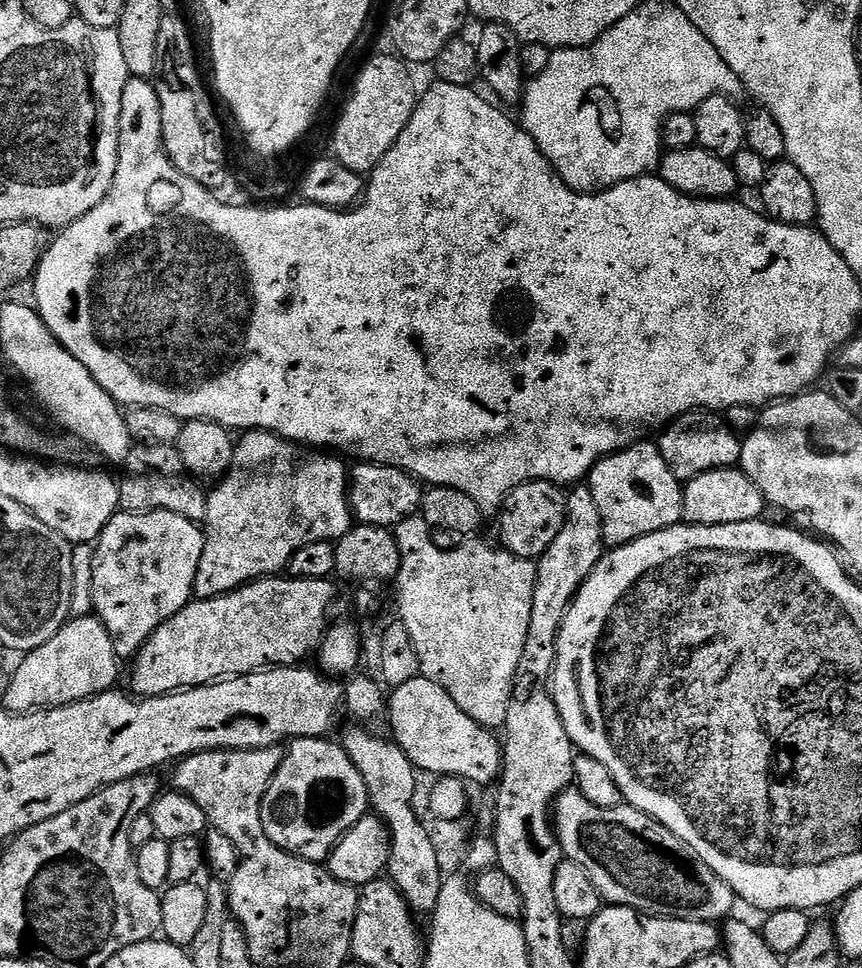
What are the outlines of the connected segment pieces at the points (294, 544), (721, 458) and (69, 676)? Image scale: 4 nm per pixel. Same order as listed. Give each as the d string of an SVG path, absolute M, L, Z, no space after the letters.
M248 430L243 433L244 436L235 441L236 453L234 454L234 462L230 466L230 470L224 476L224 479L215 485L213 492L207 493L208 509L202 521L204 533L204 553L202 554L202 562L198 562L198 574L194 582L194 596L198 600L209 600L215 596L221 596L227 592L234 591L244 584L251 584L254 580L263 580L271 578L277 574L283 573L288 567L290 558L298 550L302 550L302 546L310 546L310 542L322 542L323 540L337 541L341 540L347 532L354 526L354 517L352 515L352 507L348 504L348 478L349 469L344 468L345 461L339 455L329 454L324 450L308 450L301 460L296 460L297 445L291 440L284 440L281 436L277 436L275 432L258 432Z
M687 412L673 420L659 433L658 443L666 466L682 482L698 478L698 474L713 472L719 468L735 468L740 463L741 437L724 421L723 415L714 412Z
M95 614L69 619L62 630L50 638L50 642L42 642L42 646L27 653L21 660L24 661L17 666L16 673L11 673L6 698L2 701L5 712L23 714L88 700L91 696L113 691L120 676L121 665L114 642L110 642L106 626L102 626Z

